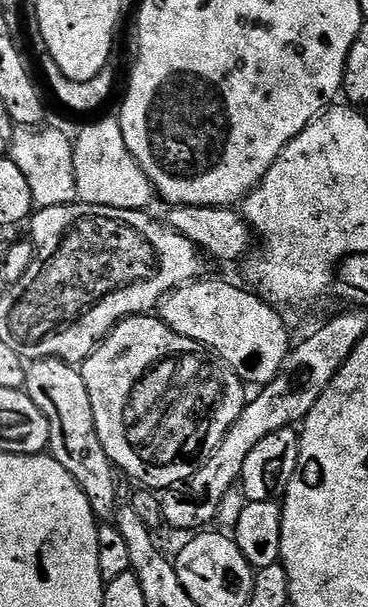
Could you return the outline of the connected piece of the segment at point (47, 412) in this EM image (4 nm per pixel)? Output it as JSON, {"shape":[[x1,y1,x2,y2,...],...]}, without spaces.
{"shape":[[37,358,27,363,24,372,24,393,38,404,42,416,48,421,48,450,52,458,74,476,74,480,86,492,90,508,97,519,108,520,118,509,116,502,117,471,112,465,94,424,94,408,90,404,90,392,86,392,83,373,73,363,57,358]]}

